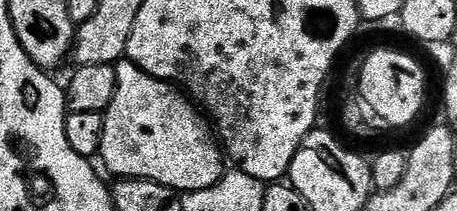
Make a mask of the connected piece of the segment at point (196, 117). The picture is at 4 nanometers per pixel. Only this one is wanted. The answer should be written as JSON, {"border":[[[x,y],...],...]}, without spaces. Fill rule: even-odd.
{"border":[[[127,58],[116,64],[116,77],[118,86],[114,90],[114,98],[103,113],[102,146],[98,153],[99,159],[104,159],[105,166],[113,172],[113,177],[153,180],[172,189],[176,194],[206,190],[223,178],[226,160],[222,155],[221,145],[201,109],[183,91],[174,90],[167,80],[159,80],[146,74],[146,70]]]}

